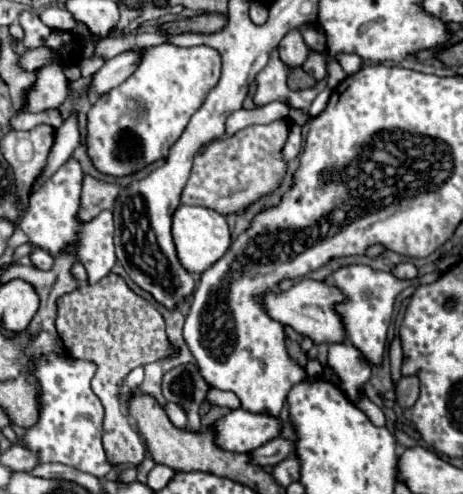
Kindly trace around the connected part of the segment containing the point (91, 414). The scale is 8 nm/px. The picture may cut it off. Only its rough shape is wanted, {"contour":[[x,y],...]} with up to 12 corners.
{"contour":[[93,362],[35,368],[41,416],[23,442],[41,464],[103,478],[105,410]]}

